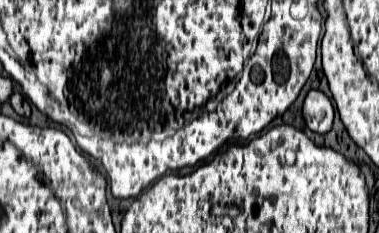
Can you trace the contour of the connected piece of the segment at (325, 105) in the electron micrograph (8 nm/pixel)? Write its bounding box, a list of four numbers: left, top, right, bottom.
[304,90,334,134]

